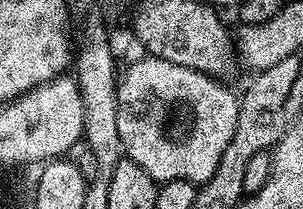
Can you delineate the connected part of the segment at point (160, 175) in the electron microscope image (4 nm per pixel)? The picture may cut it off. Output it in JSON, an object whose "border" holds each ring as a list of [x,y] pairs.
{"border":[[[146,54],[140,57],[118,73],[115,85],[119,103],[117,134],[121,134],[123,155],[158,183],[193,181],[198,186],[213,176],[225,148],[232,141],[239,113],[238,95],[223,85],[226,83],[191,67]]]}

